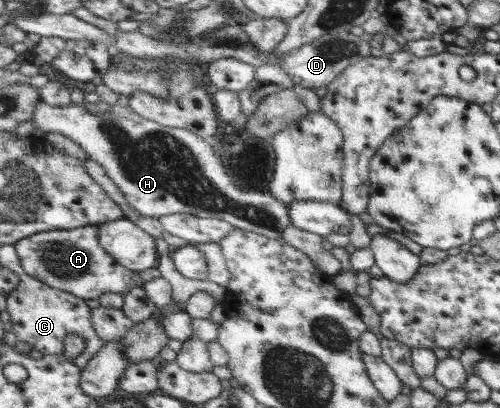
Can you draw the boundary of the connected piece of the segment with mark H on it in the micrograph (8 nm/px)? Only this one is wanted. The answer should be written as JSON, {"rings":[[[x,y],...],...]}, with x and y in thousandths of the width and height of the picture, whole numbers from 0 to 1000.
{"rings":[[[84,243],[72,262],[70,282],[66,289],[74,311],[74,326],[80,328],[100,328],[100,326],[118,326],[146,343],[152,343],[168,368],[176,370],[178,387],[194,395],[202,407],[214,419],[216,431],[224,436],[230,451],[244,466],[246,475],[254,493],[262,500],[264,507],[270,507],[284,527],[300,529],[300,534],[330,532],[336,527],[372,522],[386,525],[398,532],[408,534],[440,534],[462,544],[474,559],[484,564],[502,564],[510,571],[520,571],[532,576],[534,581],[568,588],[568,571],[574,559],[586,547],[582,532],[582,505],[568,495],[564,488],[552,485],[548,475],[532,468],[502,468],[482,463],[476,451],[468,446],[464,429],[458,424],[456,404],[448,400],[448,392],[434,377],[434,363],[428,363],[424,353],[424,341],[412,343],[404,333],[384,326],[382,321],[372,321],[372,316],[346,314],[342,309],[328,309],[320,299],[312,299],[308,292],[292,289],[276,275],[268,275],[268,267],[262,262],[248,262],[234,252],[220,275],[204,275],[184,279],[170,255],[144,252],[138,262],[114,262],[102,255],[96,255],[88,243]]]}

